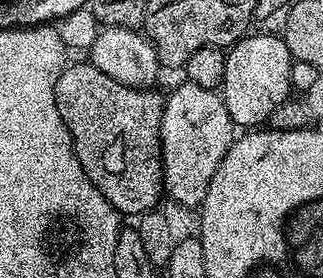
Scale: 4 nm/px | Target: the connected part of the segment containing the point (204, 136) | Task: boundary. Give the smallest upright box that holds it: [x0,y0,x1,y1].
[162,83,236,209]

